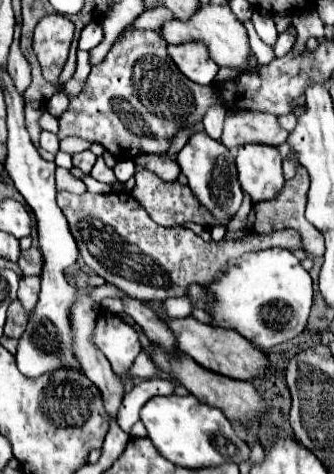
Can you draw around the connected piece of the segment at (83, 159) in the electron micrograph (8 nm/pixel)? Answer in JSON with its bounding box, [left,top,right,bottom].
[73,151,95,173]

